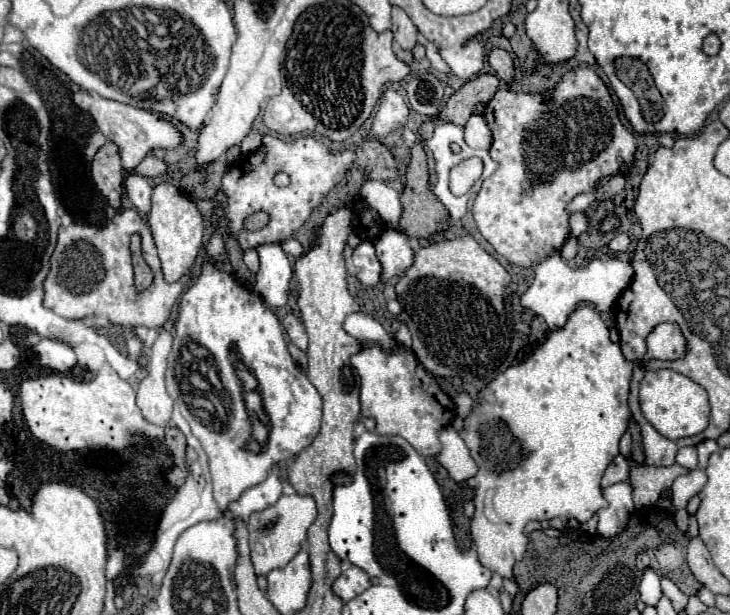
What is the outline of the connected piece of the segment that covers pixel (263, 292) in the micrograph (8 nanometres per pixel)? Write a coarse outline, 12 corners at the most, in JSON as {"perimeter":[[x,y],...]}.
{"perimeter":[[279,243],[257,247],[253,291],[269,305],[289,299],[293,265]]}

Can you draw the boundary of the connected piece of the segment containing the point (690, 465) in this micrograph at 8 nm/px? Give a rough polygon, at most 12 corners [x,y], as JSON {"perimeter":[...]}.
{"perimeter":[[695,447],[677,451],[677,463],[687,469],[697,467]]}

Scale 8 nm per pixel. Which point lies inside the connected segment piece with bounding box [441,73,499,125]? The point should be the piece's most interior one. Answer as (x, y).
(459, 108)

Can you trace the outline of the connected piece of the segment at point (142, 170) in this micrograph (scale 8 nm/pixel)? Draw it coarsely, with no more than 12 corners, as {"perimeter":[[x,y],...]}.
{"perimeter":[[147,157],[139,163],[137,173],[143,177],[159,177],[167,163]]}

